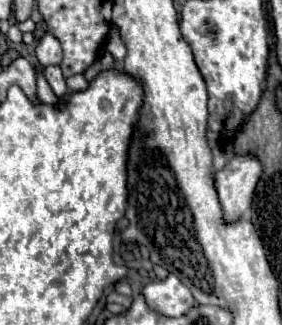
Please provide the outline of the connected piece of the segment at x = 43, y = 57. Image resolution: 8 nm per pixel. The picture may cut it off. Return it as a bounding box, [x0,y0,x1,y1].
[37,32,63,66]

